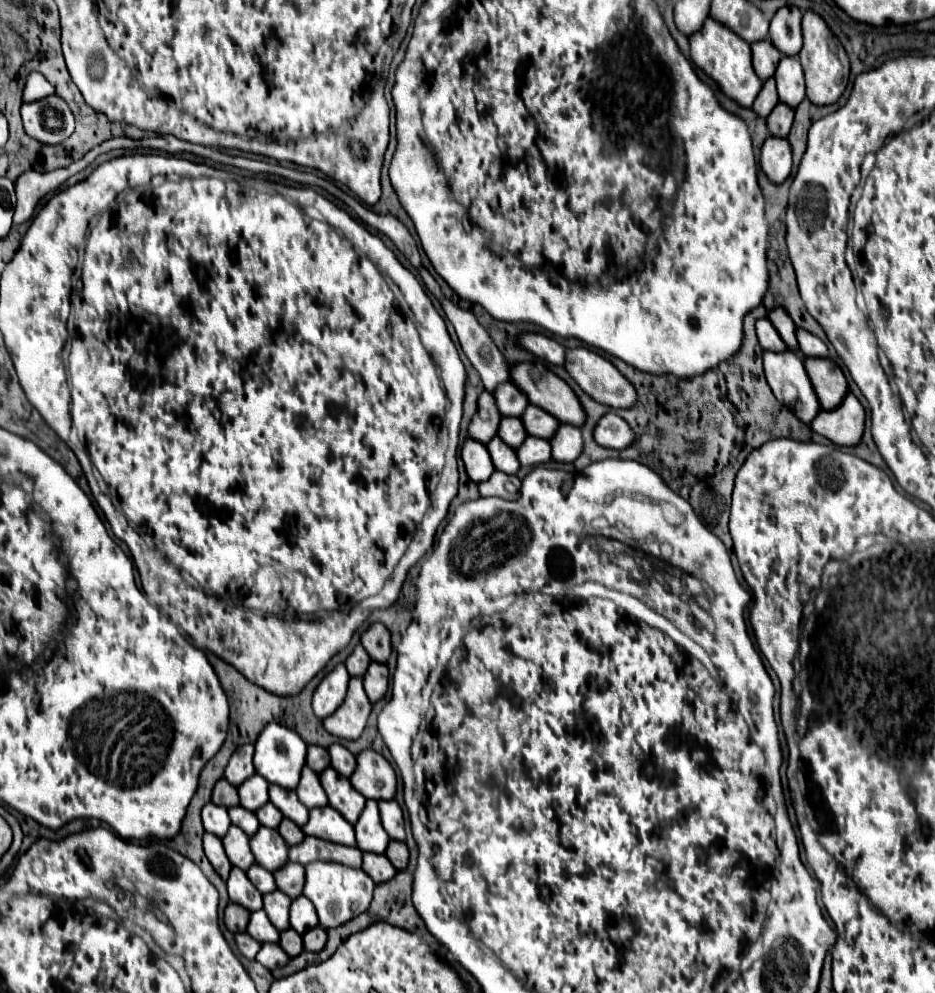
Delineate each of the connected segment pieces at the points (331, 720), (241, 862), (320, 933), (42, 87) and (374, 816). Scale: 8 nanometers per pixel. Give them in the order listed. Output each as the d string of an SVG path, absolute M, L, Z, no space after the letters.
M351 678L343 706L339 706L335 714L327 716L323 720L323 726L339 738L359 740L369 714L371 714L371 702L363 690L363 678Z
M231 826L229 832L223 836L223 846L231 864L239 866L243 872L255 862L253 852L249 850L249 836L237 826Z
M315 926L315 930L303 934L303 946L309 952L321 952L325 944L327 944L327 932L321 926Z
M33 72L27 78L23 100L25 102L35 102L35 100L41 100L41 98L53 94L53 92L55 92L55 88L47 82L47 78L43 74L39 74L39 72Z
M367 800L367 806L359 816L359 822L355 824L355 836L357 836L357 846L363 852L383 854L387 850L391 838L381 824L379 806L375 800Z

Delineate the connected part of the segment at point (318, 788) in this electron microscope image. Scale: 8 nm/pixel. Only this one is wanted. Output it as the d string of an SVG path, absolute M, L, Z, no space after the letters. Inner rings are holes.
M303 766L301 780L299 780L299 786L295 788L295 792L307 808L327 806L327 794L319 782L319 774L315 770L311 770L309 766Z

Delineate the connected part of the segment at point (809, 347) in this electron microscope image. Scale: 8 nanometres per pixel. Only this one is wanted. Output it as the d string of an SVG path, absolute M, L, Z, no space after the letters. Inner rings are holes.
M797 328L797 340L799 340L799 352L803 356L815 356L815 358L827 356L827 346L817 336L813 336L811 332Z

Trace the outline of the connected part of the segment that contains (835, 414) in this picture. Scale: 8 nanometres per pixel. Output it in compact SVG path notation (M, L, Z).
M849 392L835 410L821 410L811 428L839 446L855 446L865 430L865 410L857 396Z

